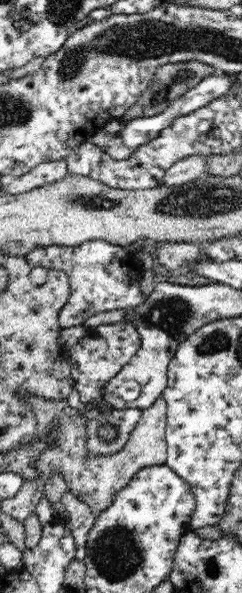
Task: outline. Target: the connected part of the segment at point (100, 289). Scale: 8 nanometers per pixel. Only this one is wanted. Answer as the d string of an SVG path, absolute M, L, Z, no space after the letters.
M93 240L81 246L45 246L31 250L25 258L31 268L43 267L48 271L57 269L65 271L71 283L71 294L67 304L59 312L61 328L83 325L87 318L109 312L109 310L130 309L145 300L139 289L141 269L135 254L125 251L125 248L110 243Z

